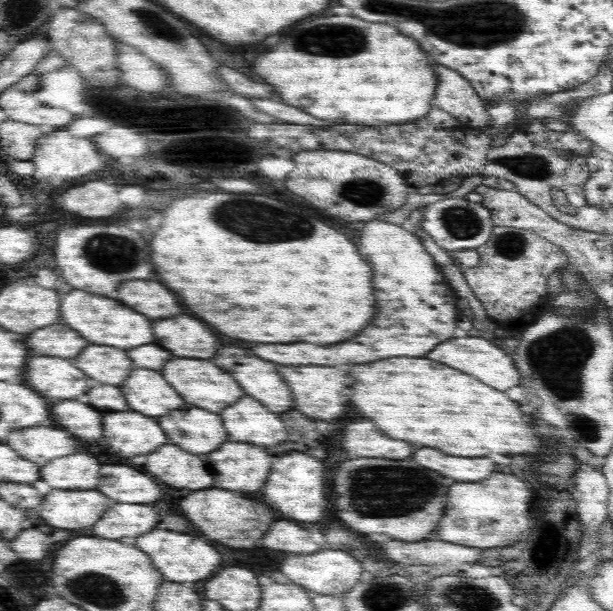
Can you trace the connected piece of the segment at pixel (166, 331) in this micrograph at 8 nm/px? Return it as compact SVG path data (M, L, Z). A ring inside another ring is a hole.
M180 316L174 322L156 326L156 334L168 338L166 348L182 358L212 358L220 346L218 336L200 320Z

